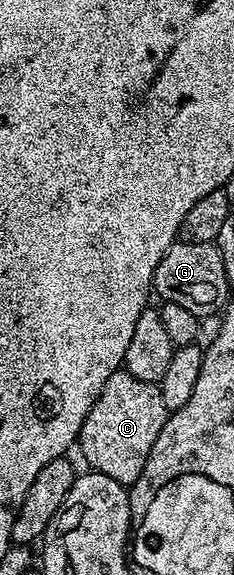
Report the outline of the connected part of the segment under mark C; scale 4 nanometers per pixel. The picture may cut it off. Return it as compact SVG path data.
M118 370L102 385L90 413L86 413L86 421L82 421L80 455L91 470L110 477L113 483L134 484L169 414L162 405L157 384L138 381L128 371Z

